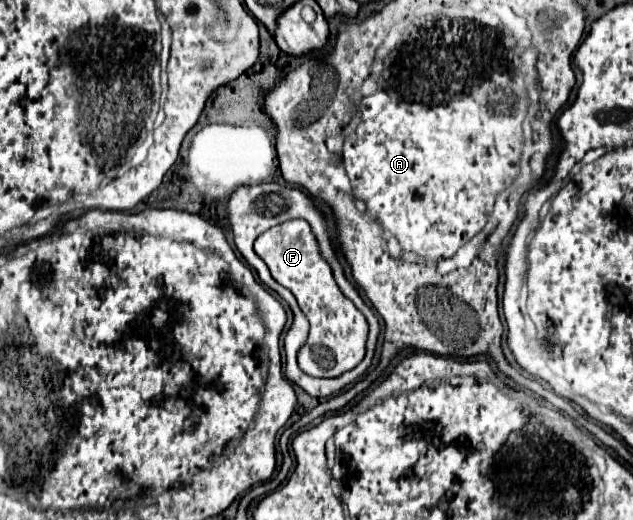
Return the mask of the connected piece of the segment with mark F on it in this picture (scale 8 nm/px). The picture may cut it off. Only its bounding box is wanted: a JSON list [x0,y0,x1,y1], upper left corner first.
[254,220,368,378]

